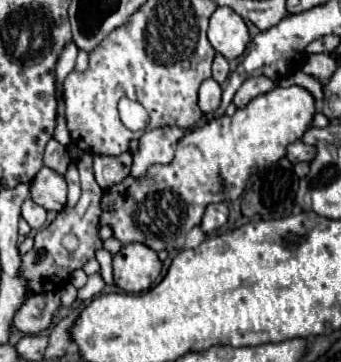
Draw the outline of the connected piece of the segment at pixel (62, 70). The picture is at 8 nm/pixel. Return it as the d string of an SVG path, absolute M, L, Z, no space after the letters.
M71 42L71 44L67 44L65 46L65 50L63 50L63 54L59 56L59 60L57 60L57 94L61 96L61 90L63 90L63 80L65 80L65 76L73 70L73 66L75 66L75 58L77 58L77 48L75 48L75 44Z

